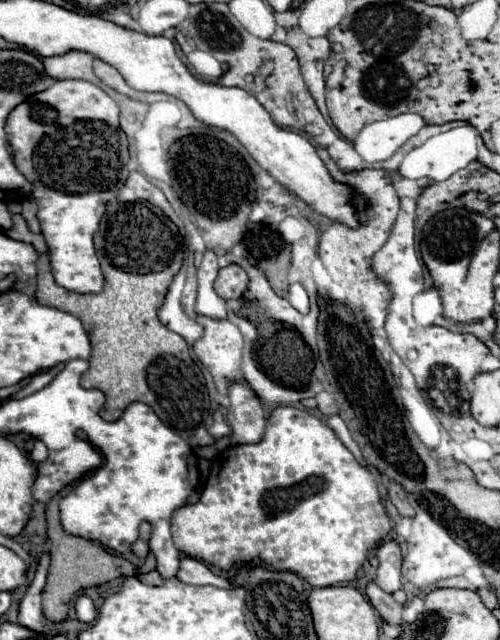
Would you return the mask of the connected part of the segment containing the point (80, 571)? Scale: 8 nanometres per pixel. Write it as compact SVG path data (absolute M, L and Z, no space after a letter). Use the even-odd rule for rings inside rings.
M62 494L54 496L54 500L50 500L46 504L46 524L48 524L48 540L50 540L50 566L48 566L48 580L46 580L44 594L42 594L42 610L44 610L44 616L50 622L66 620L66 606L70 604L70 600L80 590L110 582L112 578L134 576L134 566L126 558L112 554L112 572L110 572L110 552L106 548L102 548L100 544L94 544L90 540L70 536L62 530L60 516L58 516L60 498L62 498Z

